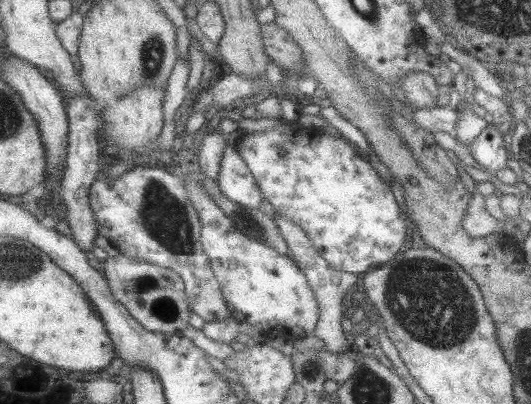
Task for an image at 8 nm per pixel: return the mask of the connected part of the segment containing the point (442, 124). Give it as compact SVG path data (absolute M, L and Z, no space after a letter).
M448 104L437 105L437 107L429 109L413 109L413 120L421 128L425 128L431 133L447 132L454 134L457 121L459 121L459 112Z

